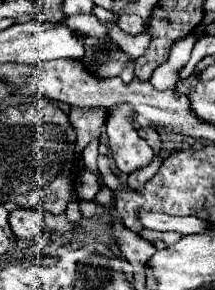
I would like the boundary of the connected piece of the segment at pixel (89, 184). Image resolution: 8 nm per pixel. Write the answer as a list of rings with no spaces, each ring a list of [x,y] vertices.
[[[84,169],[80,175],[78,175],[78,197],[84,199],[84,201],[92,201],[96,197],[96,193],[100,191],[100,181],[98,181],[98,175]]]

